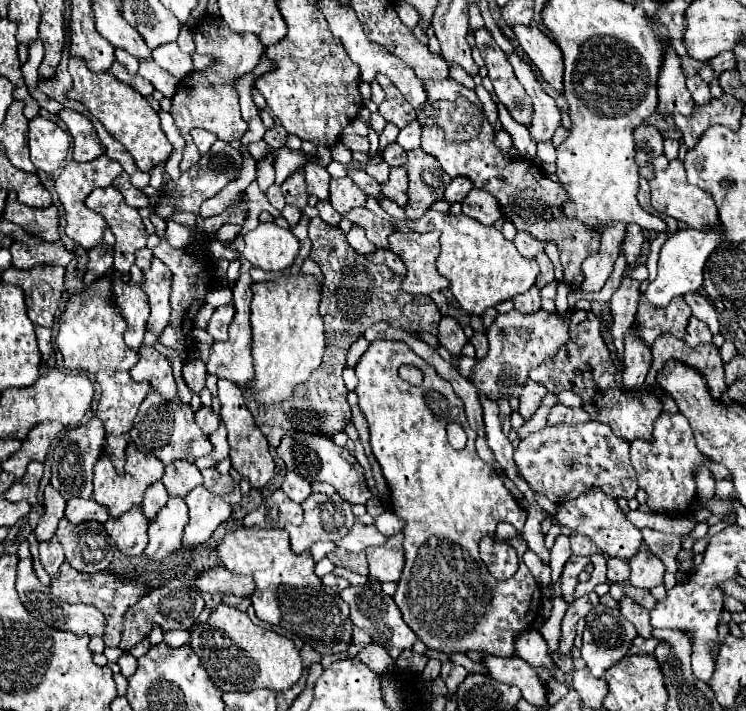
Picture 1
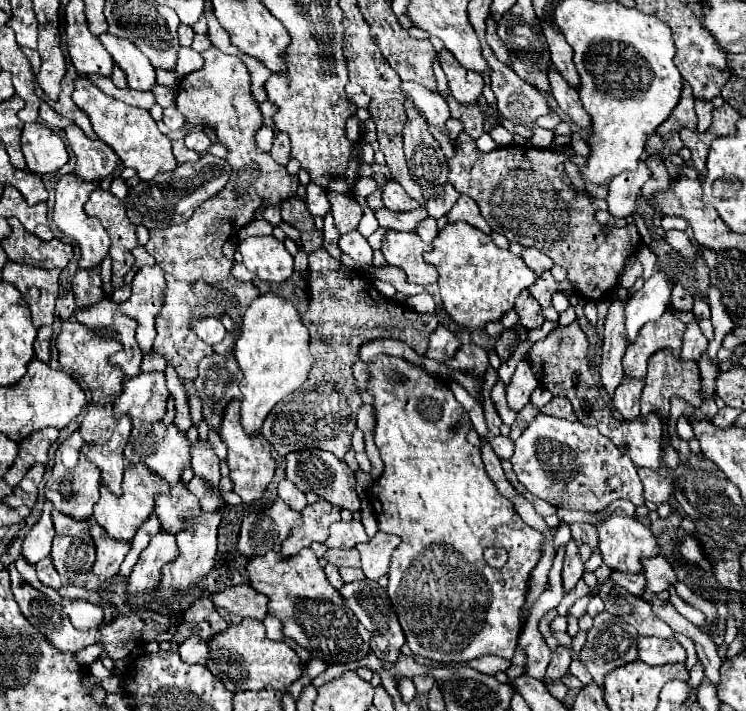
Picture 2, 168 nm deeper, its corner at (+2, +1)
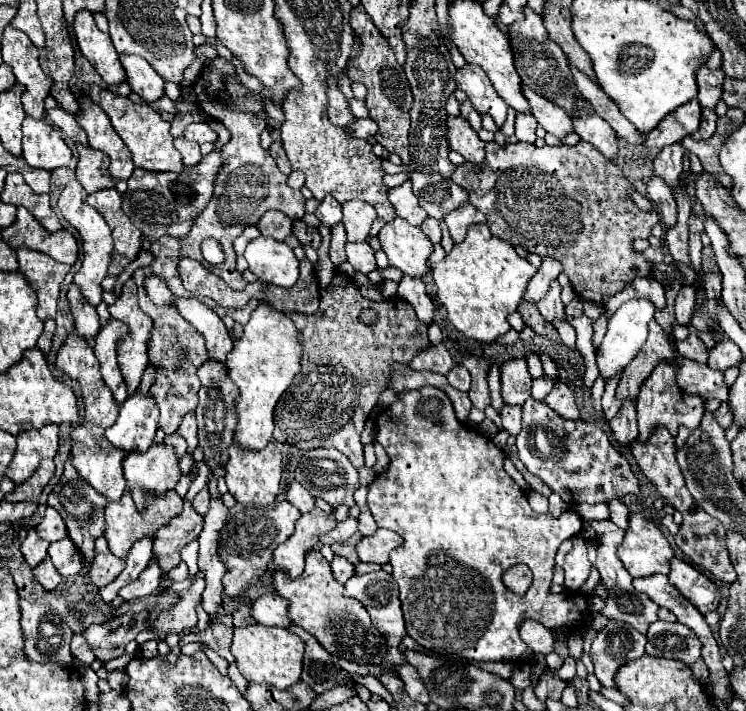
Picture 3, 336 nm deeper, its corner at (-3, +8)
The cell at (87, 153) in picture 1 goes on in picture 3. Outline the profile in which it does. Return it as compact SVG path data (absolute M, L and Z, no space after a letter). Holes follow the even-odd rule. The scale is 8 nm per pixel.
M76 146L76 150L80 154L80 162L76 166L76 178L86 188L86 192L92 194L102 188L112 188L108 170L110 158L106 158L106 154L94 150L92 146Z

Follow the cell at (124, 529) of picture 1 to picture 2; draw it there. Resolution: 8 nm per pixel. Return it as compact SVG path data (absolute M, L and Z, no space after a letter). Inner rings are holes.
M91 525L89 533L97 551L91 573L99 579L111 579L113 575L117 575L117 569L125 559L125 553L129 551L129 543L109 541L109 537L105 537L105 531L99 525Z

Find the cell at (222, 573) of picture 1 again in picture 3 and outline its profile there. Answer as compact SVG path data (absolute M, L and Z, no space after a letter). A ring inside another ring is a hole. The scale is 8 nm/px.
M266 592L250 604L250 614L258 624L288 628L292 622L288 618L288 604L276 592Z

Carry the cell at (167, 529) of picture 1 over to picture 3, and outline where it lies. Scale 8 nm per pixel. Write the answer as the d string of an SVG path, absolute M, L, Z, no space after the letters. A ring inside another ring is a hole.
M152 558L152 560L150 560L150 566L146 566L146 570L142 570L142 574L140 574L132 584L128 584L126 588L120 590L120 596L122 596L124 600L144 598L144 596L152 594L152 592L158 588L162 576L164 576L164 572L162 572L162 568L158 566L158 558Z

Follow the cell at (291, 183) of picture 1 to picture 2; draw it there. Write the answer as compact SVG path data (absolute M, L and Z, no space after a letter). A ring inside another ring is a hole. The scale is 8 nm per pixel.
M293 197L293 201L285 201L285 205L281 207L281 217L285 223L289 223L291 227L295 227L301 233L313 233L315 231L313 217L307 211L307 205L299 197Z

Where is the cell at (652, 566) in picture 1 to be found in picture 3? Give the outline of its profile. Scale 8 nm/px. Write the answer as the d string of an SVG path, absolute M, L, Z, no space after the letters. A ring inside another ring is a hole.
M670 558L670 586L674 586L686 600L690 600L702 614L708 614L718 608L720 592L718 588L696 568L686 564L682 558Z

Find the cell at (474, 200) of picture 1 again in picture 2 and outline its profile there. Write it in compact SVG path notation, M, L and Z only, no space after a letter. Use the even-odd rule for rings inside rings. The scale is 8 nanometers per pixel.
M461 195L459 201L453 205L453 209L447 215L447 223L455 223L455 221L465 221L465 223L481 229L483 233L491 233L487 221L481 217L481 213L479 213L479 209L471 197Z

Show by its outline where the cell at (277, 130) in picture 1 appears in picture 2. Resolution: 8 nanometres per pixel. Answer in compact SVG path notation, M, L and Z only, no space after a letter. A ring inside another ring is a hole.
M275 133L275 141L273 141L273 147L269 153L279 165L287 165L287 161L289 161L289 137L285 137L283 133Z

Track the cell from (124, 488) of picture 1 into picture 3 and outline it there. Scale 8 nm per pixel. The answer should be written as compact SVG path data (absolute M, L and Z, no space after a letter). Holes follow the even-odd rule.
M130 490L118 500L118 502L108 502L104 516L106 516L106 530L104 530L104 538L108 540L108 548L112 554L116 554L118 558L126 558L130 546L144 538L144 536L154 536L156 530L164 524L170 522L172 516L182 512L182 498L178 496L176 490L166 490L166 494L162 498L150 498L150 502L146 502L146 510L142 510L142 514L138 514L138 508L134 506L134 500L130 498Z

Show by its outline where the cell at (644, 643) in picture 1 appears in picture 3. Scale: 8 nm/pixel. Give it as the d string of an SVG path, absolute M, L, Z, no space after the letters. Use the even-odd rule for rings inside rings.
M654 622L648 628L648 644L646 654L658 658L674 658L688 666L692 666L700 658L700 640L698 636L686 628L684 624L676 622Z

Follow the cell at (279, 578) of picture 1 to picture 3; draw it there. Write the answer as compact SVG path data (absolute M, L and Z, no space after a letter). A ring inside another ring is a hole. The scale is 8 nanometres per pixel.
M318 550L306 552L306 570L298 578L290 578L284 570L274 570L272 586L288 600L290 620L310 632L332 656L356 664L382 664L386 654L384 636L370 624L370 616L362 602L342 594L344 586L332 576L328 560Z

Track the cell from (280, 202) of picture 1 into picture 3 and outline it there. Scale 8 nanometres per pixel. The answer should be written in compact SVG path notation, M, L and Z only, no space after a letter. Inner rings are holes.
M280 210L266 212L256 226L264 236L272 236L274 240L280 240L280 242L292 232L292 220L286 218L286 214L282 214Z

